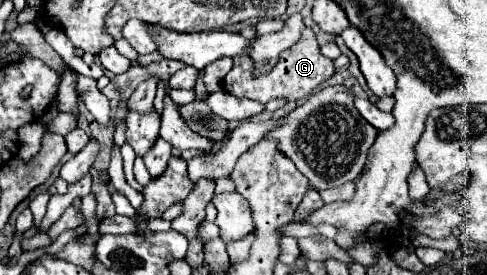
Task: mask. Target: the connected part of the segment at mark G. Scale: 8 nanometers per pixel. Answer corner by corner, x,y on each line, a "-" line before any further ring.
304,29
302,39
284,51
284,55
280,55
276,67
272,67
272,71
268,75
252,75
252,59
248,59
246,55
242,57
234,57
234,67
230,69
228,77
224,77
222,87
224,91
236,95
236,97
246,97
246,99
286,99
290,103
298,103
304,101
314,89
318,89
326,79
330,79
334,75
334,61
324,57
320,53
320,45
314,37
314,33
310,29

